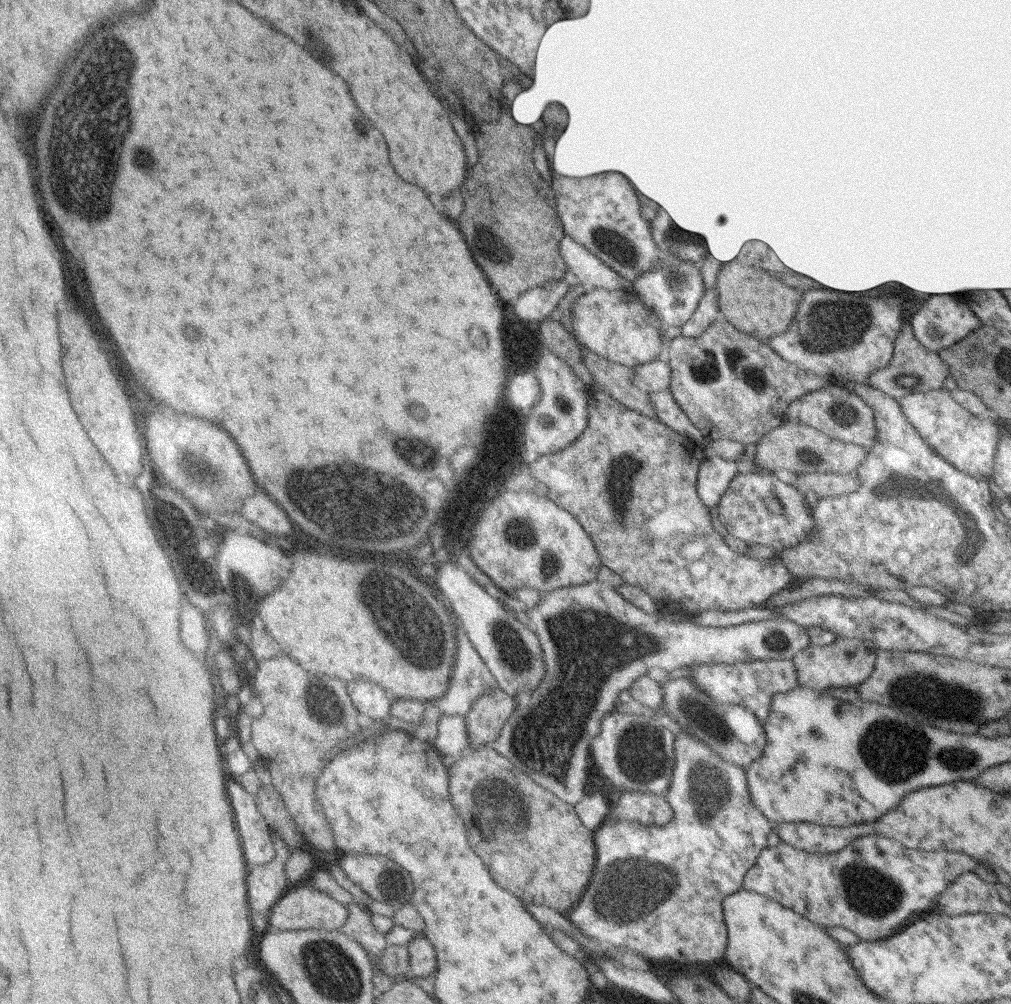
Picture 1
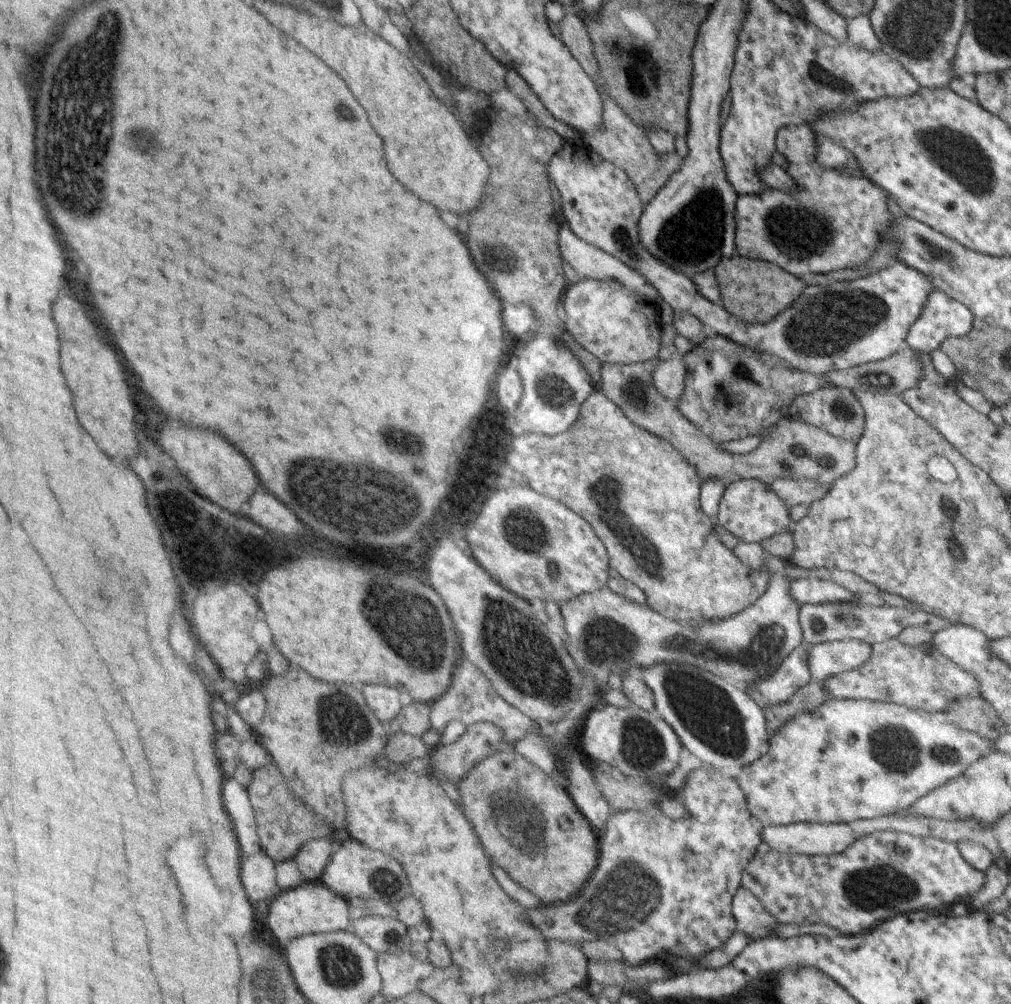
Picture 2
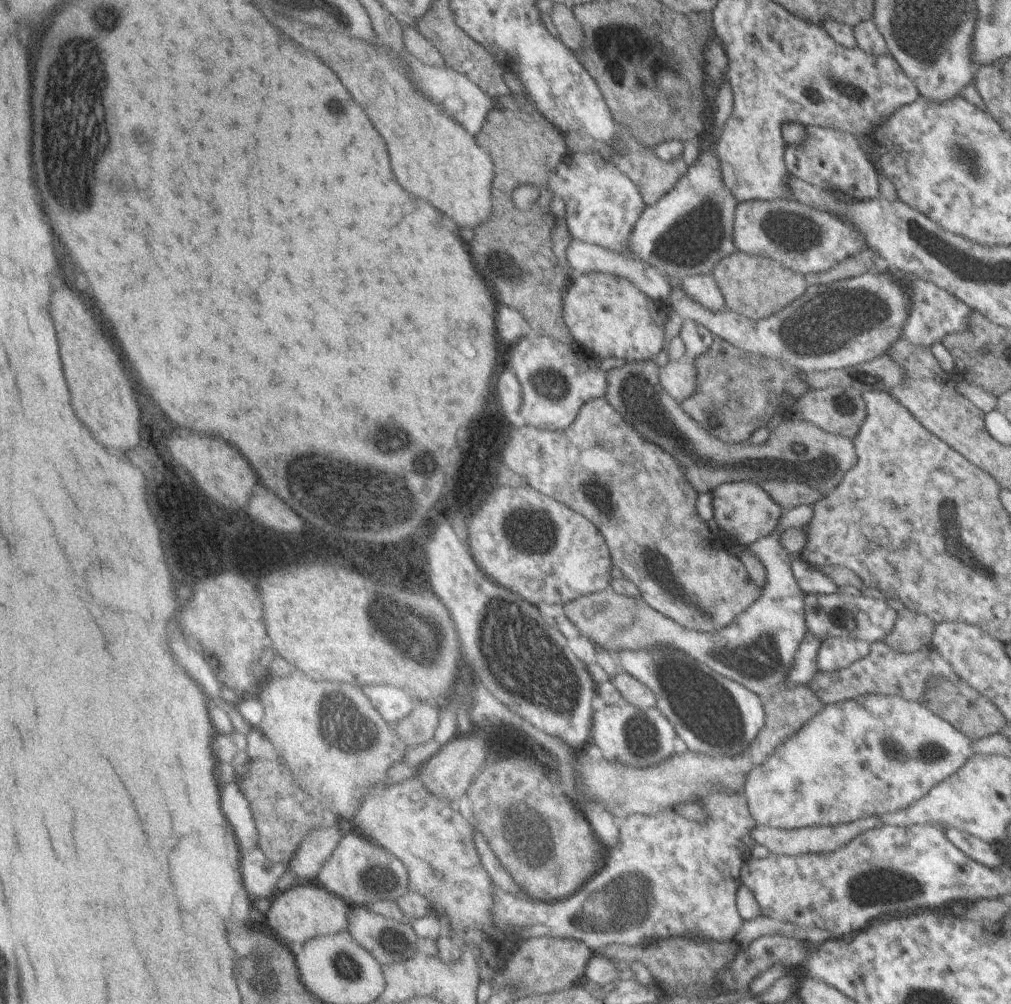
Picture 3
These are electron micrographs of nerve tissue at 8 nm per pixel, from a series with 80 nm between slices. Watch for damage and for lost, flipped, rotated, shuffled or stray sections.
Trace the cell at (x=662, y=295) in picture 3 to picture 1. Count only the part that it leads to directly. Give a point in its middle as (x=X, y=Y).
(x=593, y=273)

